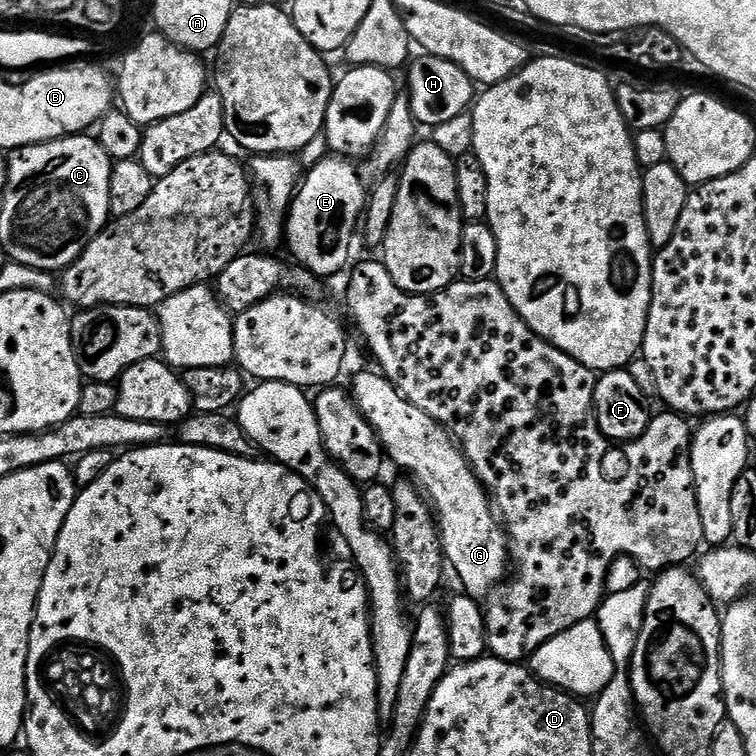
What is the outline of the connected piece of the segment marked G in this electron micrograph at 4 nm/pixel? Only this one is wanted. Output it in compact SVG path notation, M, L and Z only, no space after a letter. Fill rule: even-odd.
M379 371L360 372L352 380L350 395L358 410L370 422L380 440L387 459L392 460L401 468L401 473L407 474L423 491L434 509L436 523L440 530L440 544L444 547L444 559L456 571L465 593L473 598L487 597L488 593L505 579L510 568L510 553L507 535L494 515L493 505L488 499L480 479L472 473L472 466L464 458L463 452L454 443L451 436L430 414L422 414L418 406L405 400L389 380Z

